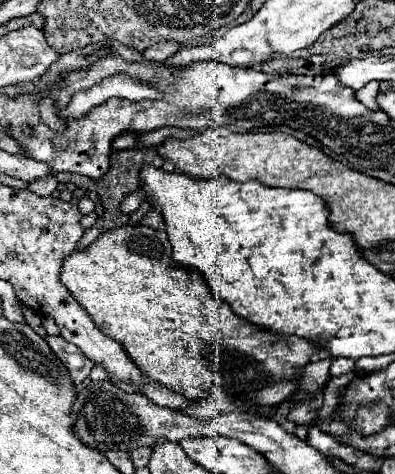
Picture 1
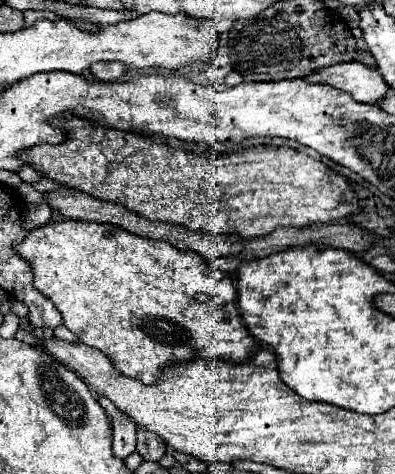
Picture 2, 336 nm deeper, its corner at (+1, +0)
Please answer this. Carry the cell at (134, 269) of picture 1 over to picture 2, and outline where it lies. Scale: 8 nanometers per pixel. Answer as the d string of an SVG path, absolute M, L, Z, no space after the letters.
M64 220L64 222L48 222L46 226L40 226L36 230L30 232L30 236L26 236L24 242L20 242L16 246L16 252L28 260L34 268L34 286L48 296L54 306L60 310L62 318L64 318L64 326L68 330L72 330L82 344L98 348L100 352L104 352L112 364L116 366L118 372L138 378L144 384L152 386L158 384L162 370L174 364L182 364L182 362L194 362L198 358L222 358L228 362L248 362L252 358L252 352L258 348L258 344L254 342L252 336L248 336L244 332L244 324L242 318L236 310L236 288L234 288L234 280L230 274L220 272L218 268L206 264L206 260L202 260L202 256L198 256L196 252L178 252L178 248L174 248L172 244L166 244L166 240L146 240L140 236L132 236L130 232L126 232L124 228L118 226L110 226L110 224L94 224L94 222L80 222L80 220Z

